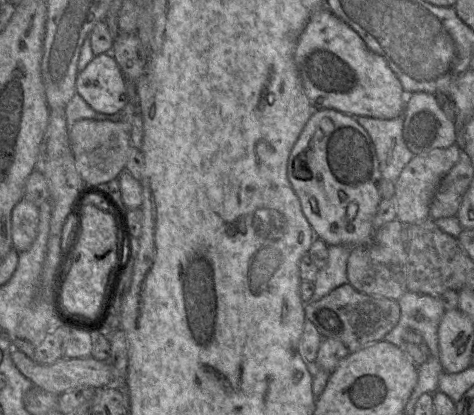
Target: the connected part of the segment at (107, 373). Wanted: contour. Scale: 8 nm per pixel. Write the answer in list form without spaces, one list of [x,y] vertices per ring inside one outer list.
[[[15,347],[11,350],[11,358],[26,378],[35,385],[56,395],[82,387],[102,388],[115,384],[115,376],[109,363],[97,360],[93,356],[84,358],[62,357],[52,364],[39,364]]]

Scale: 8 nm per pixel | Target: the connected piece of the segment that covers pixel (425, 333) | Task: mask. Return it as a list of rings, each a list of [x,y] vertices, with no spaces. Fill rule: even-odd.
[[[406,290],[397,301],[401,316],[384,340],[401,346],[405,341],[403,332],[410,328],[421,334],[430,353],[440,358],[438,324],[446,310],[439,298]]]

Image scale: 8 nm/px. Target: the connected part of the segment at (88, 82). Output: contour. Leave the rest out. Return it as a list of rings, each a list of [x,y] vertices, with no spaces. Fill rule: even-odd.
[[[111,53],[94,56],[77,74],[76,93],[95,111],[119,113],[129,102],[127,81]]]

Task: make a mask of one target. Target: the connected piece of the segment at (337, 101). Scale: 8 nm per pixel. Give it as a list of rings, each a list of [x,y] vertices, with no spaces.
[[[328,8],[317,11],[307,22],[297,39],[294,60],[305,93],[317,109],[335,109],[354,117],[403,117],[408,95],[395,73]]]

